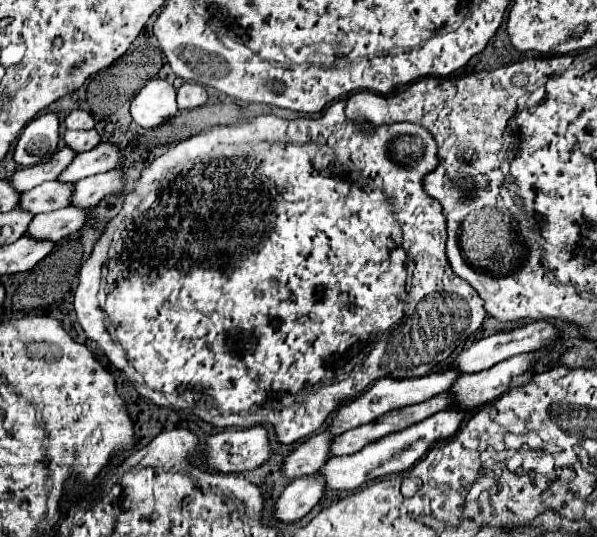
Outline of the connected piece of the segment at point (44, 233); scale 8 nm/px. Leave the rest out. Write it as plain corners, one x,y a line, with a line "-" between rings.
59,208
53,210
49,214
41,214
41,216
33,216
25,236
35,238
35,240
51,240
51,242
59,242
61,238
77,232
83,224
85,224
85,216
87,210
83,208

